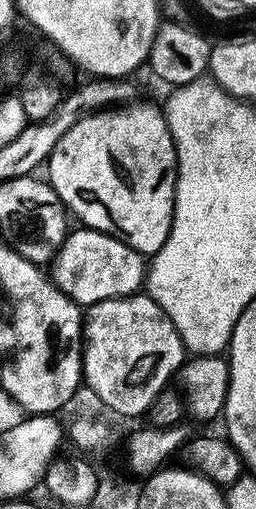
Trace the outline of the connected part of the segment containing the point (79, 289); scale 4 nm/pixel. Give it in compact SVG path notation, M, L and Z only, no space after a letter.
M91 229L73 230L50 264L50 278L77 305L101 303L137 294L146 283L146 259L113 235Z

